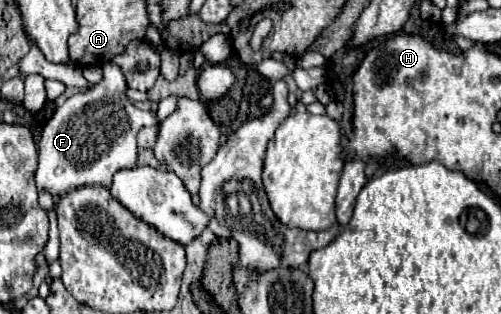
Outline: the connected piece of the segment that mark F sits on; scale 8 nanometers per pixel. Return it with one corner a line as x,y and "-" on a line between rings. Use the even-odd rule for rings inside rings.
104,65
104,79
90,91
68,97
44,125
38,143
38,191
62,197
84,185
110,187
112,177
120,169
136,167
136,135
145,125
156,125
156,112
136,109
124,95
126,81
118,67

